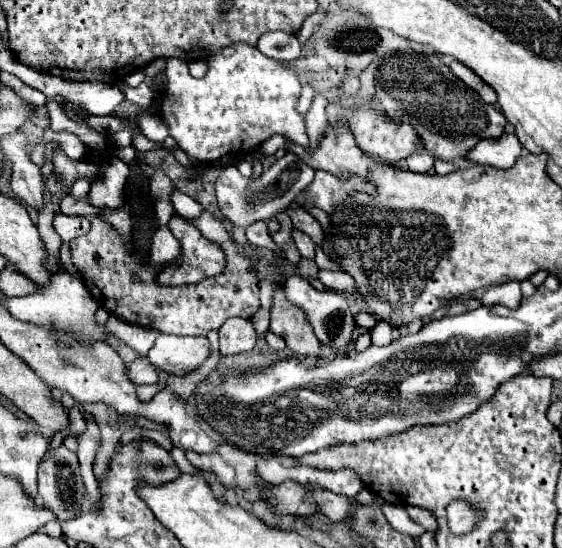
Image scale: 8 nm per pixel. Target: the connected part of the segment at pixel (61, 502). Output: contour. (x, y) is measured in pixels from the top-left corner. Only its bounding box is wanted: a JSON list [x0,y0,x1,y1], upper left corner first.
[38,446,84,522]

